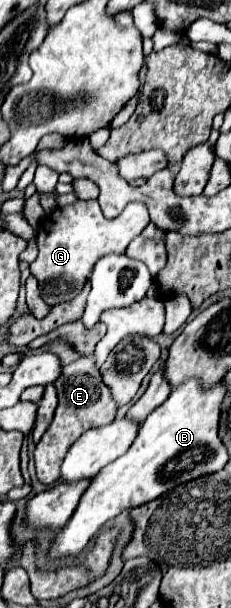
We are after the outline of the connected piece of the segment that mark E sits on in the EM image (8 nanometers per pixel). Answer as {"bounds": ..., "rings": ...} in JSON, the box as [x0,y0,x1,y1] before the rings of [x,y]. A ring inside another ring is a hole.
{"bounds":[34,355,117,485],"rings":[[[91,355],[81,357],[73,363],[69,363],[67,367],[63,367],[61,377],[55,381],[55,387],[59,391],[59,405],[57,405],[53,423],[49,425],[45,435],[39,439],[34,451],[36,475],[45,485],[51,485],[59,479],[59,465],[61,465],[67,449],[81,437],[81,433],[85,433],[91,427],[107,425],[115,419],[117,405],[111,399],[109,389],[101,381],[101,375],[93,363],[95,363],[95,359]]]}

